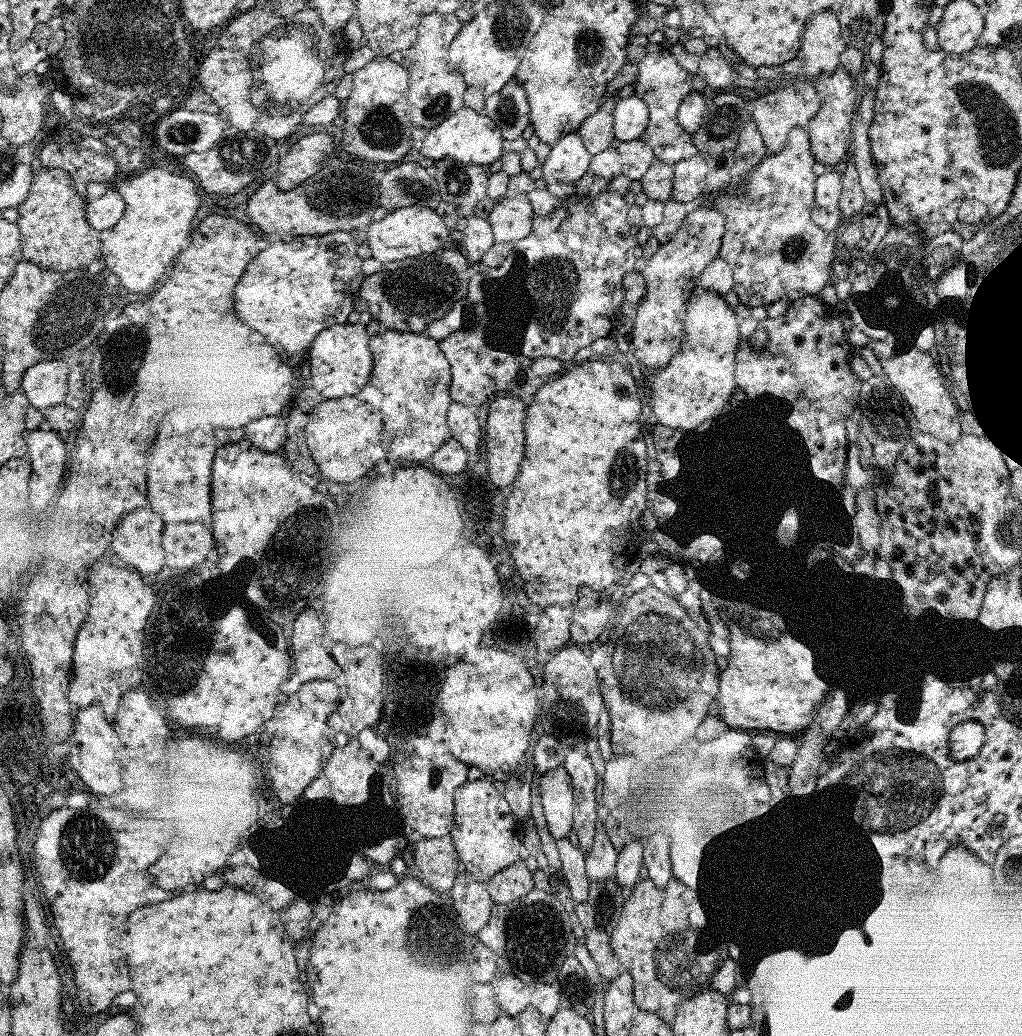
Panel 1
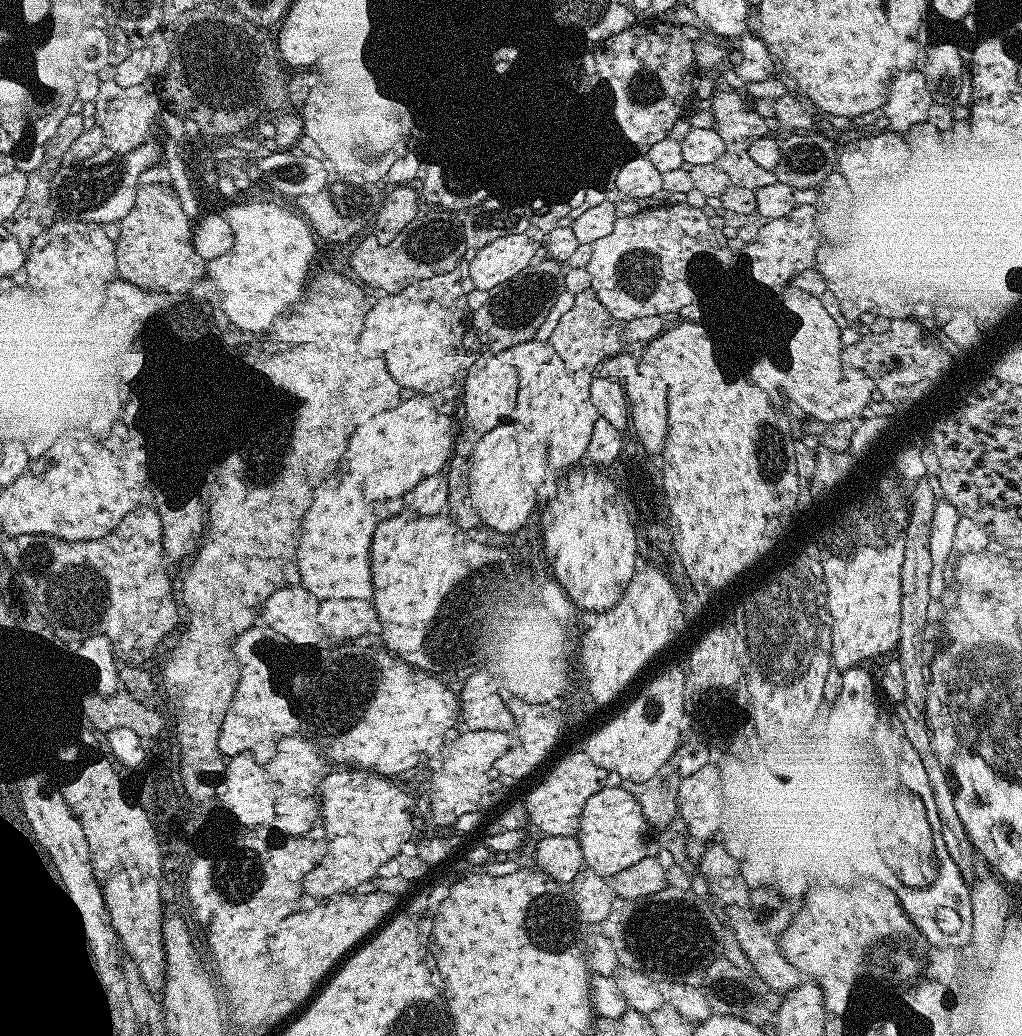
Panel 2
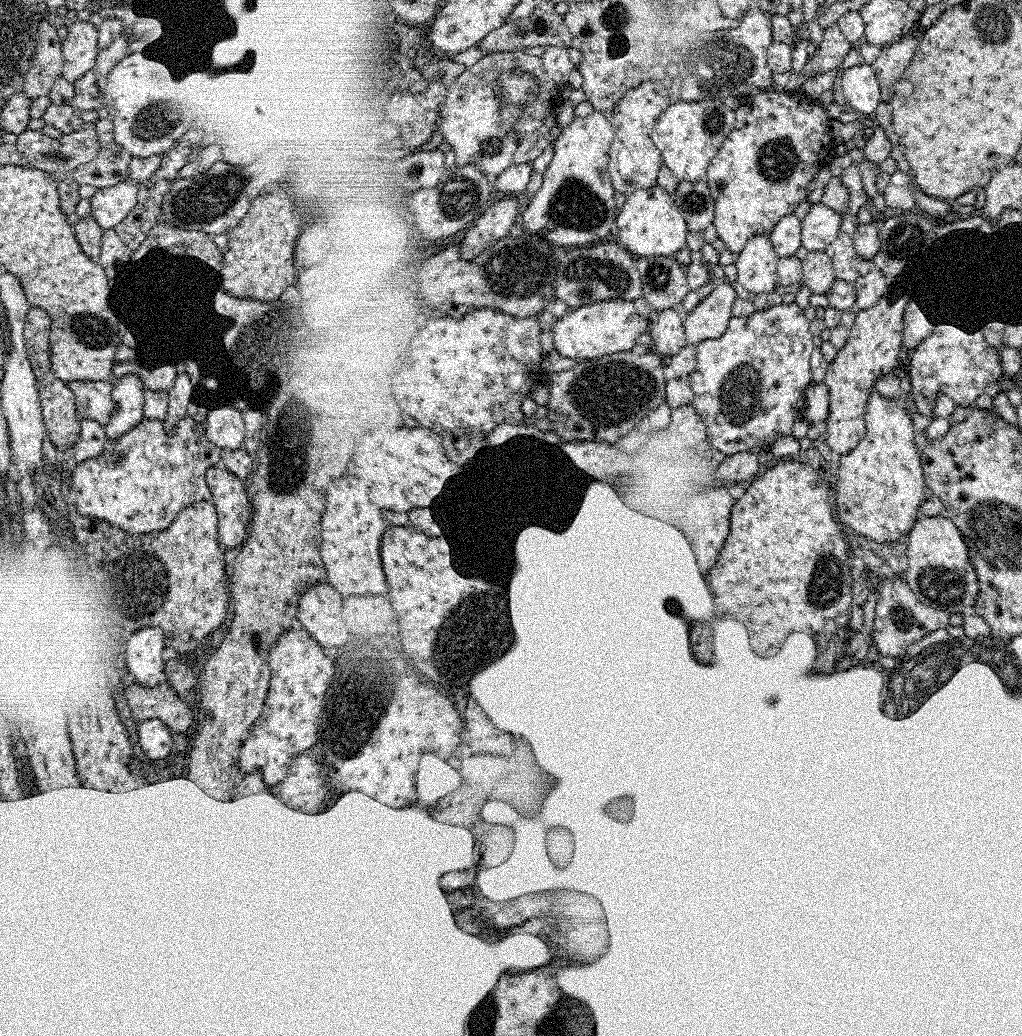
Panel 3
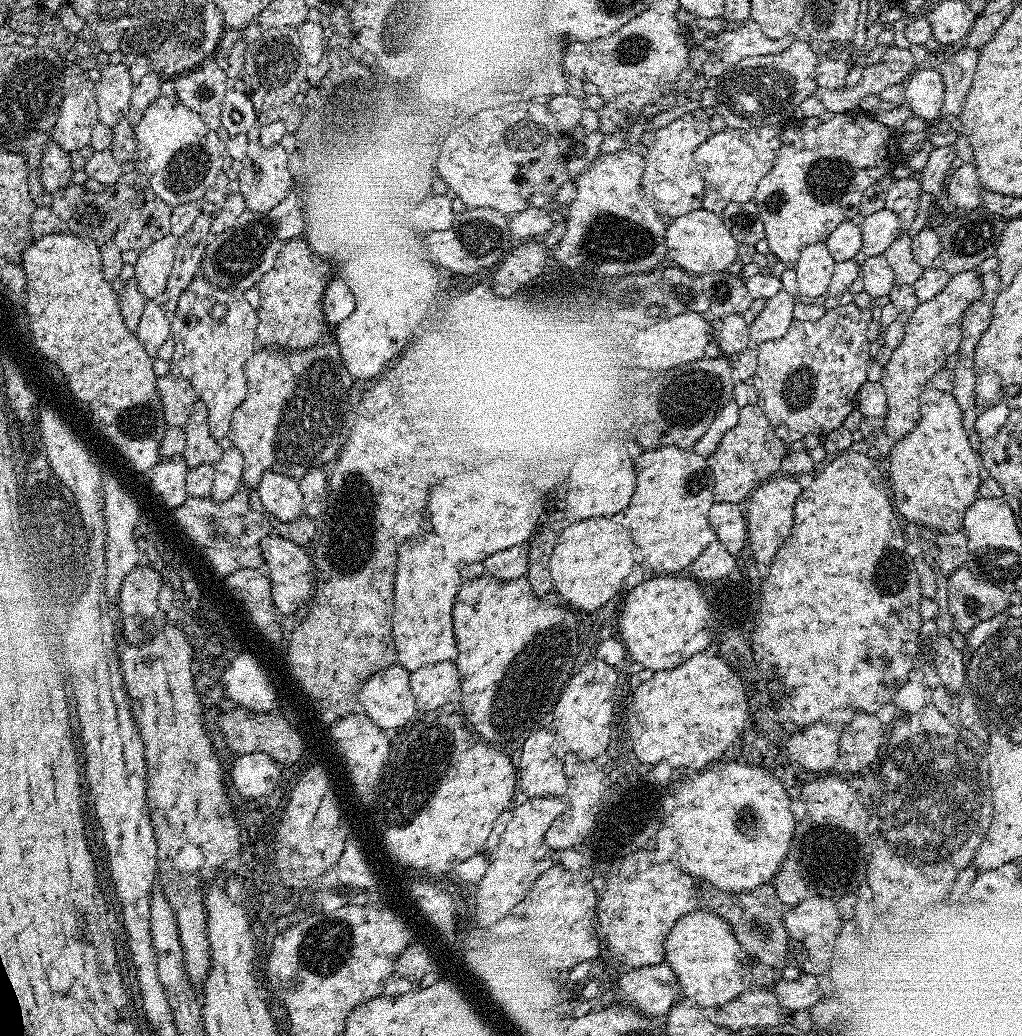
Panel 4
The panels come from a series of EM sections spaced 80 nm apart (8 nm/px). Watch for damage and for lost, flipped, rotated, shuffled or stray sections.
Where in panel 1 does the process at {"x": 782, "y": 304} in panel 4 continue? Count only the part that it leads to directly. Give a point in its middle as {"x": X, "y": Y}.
{"x": 512, "y": 220}

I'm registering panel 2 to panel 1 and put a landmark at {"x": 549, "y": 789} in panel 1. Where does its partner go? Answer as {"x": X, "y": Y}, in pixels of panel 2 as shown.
{"x": 692, "y": 788}

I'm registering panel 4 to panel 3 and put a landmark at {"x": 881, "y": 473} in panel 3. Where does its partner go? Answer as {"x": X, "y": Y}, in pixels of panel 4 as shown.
{"x": 934, "y": 462}

